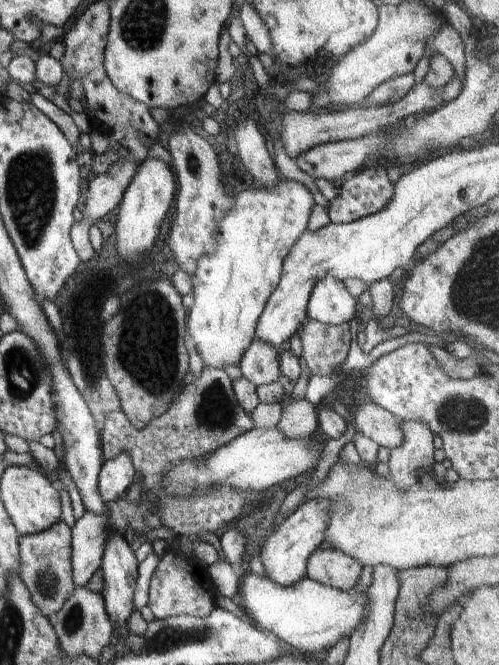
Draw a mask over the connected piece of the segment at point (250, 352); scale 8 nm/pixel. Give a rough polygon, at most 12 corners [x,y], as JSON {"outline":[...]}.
{"outline":[[256,340],[238,366],[256,387],[281,376],[277,350]]}

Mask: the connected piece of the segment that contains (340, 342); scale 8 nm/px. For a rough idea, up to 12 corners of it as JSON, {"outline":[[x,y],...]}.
{"outline":[[307,319],[302,357],[311,375],[332,375],[345,362],[348,323]]}

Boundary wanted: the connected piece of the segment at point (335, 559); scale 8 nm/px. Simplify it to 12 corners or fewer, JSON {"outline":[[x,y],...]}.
{"outline":[[322,546],[307,561],[307,578],[352,591],[363,565]]}

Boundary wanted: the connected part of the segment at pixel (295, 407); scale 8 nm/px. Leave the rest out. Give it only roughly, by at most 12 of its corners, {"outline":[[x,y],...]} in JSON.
{"outline":[[296,398],[283,406],[277,427],[290,439],[319,430],[315,405]]}

